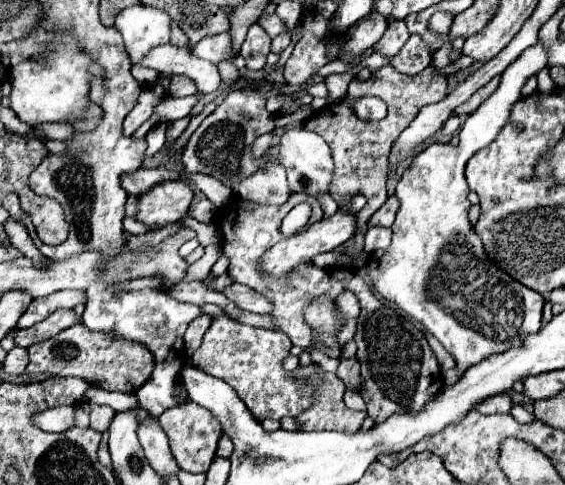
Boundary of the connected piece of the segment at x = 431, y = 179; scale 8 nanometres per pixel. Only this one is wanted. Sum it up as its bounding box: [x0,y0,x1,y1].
[367,42,547,370]

